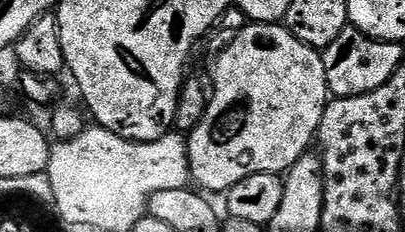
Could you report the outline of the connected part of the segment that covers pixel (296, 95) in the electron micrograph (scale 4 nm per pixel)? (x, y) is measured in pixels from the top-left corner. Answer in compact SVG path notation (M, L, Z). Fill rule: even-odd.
M250 22L249 27L245 27L225 48L221 51L221 56L217 59L217 72L213 75L213 87L211 83L211 94L208 96L205 104L205 112L199 121L199 125L195 125L195 129L188 132L187 142L189 144L189 178L202 192L221 191L227 193L235 185L239 185L239 181L243 181L252 175L281 175L288 171L291 165L295 165L295 161L299 161L301 155L306 154L310 150L309 146L314 146L317 130L323 121L323 113L325 106L329 104L331 98L329 94L329 86L327 85L327 69L325 68L325 60L322 52L315 47L308 47L303 41L296 39L289 28L281 23L254 23Z

